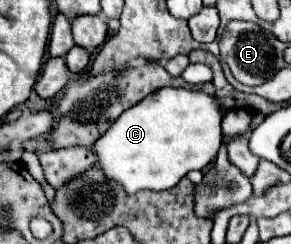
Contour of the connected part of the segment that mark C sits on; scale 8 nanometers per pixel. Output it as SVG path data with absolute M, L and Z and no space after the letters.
M161 87L137 107L125 111L93 145L93 151L105 177L123 185L129 195L143 189L165 191L175 187L189 171L201 171L215 161L225 139L221 119L223 107L215 95L197 89Z

